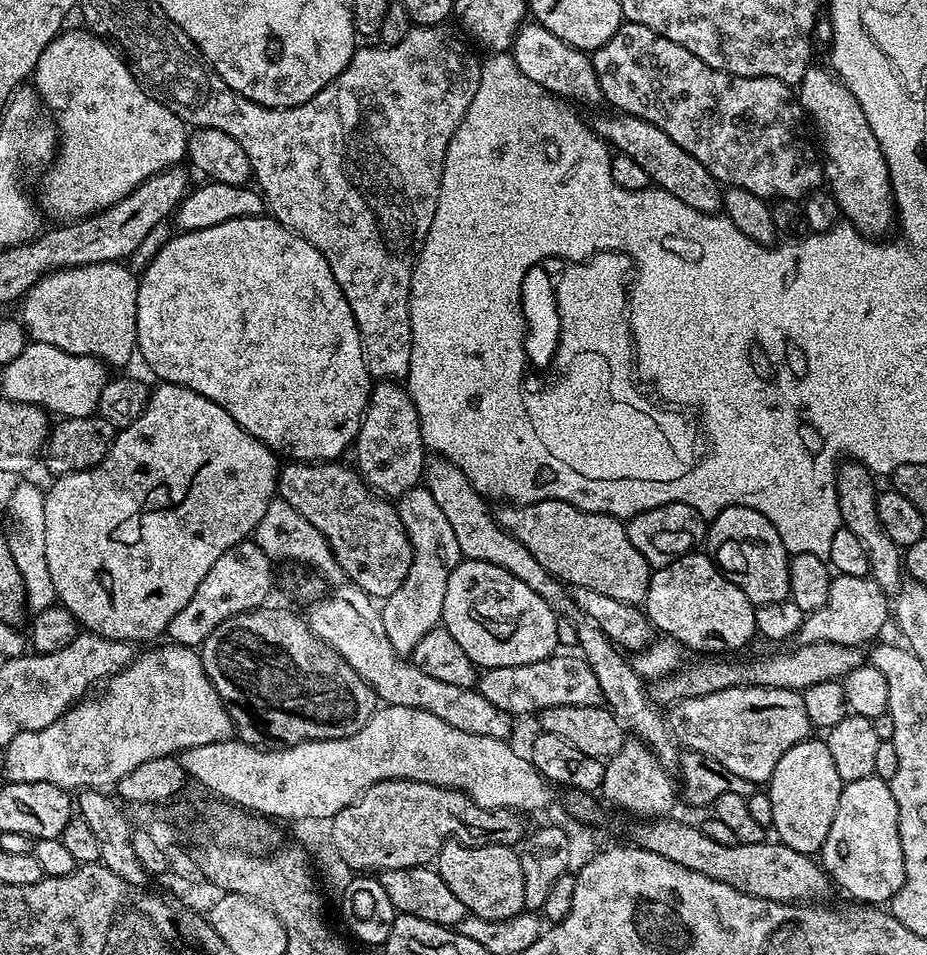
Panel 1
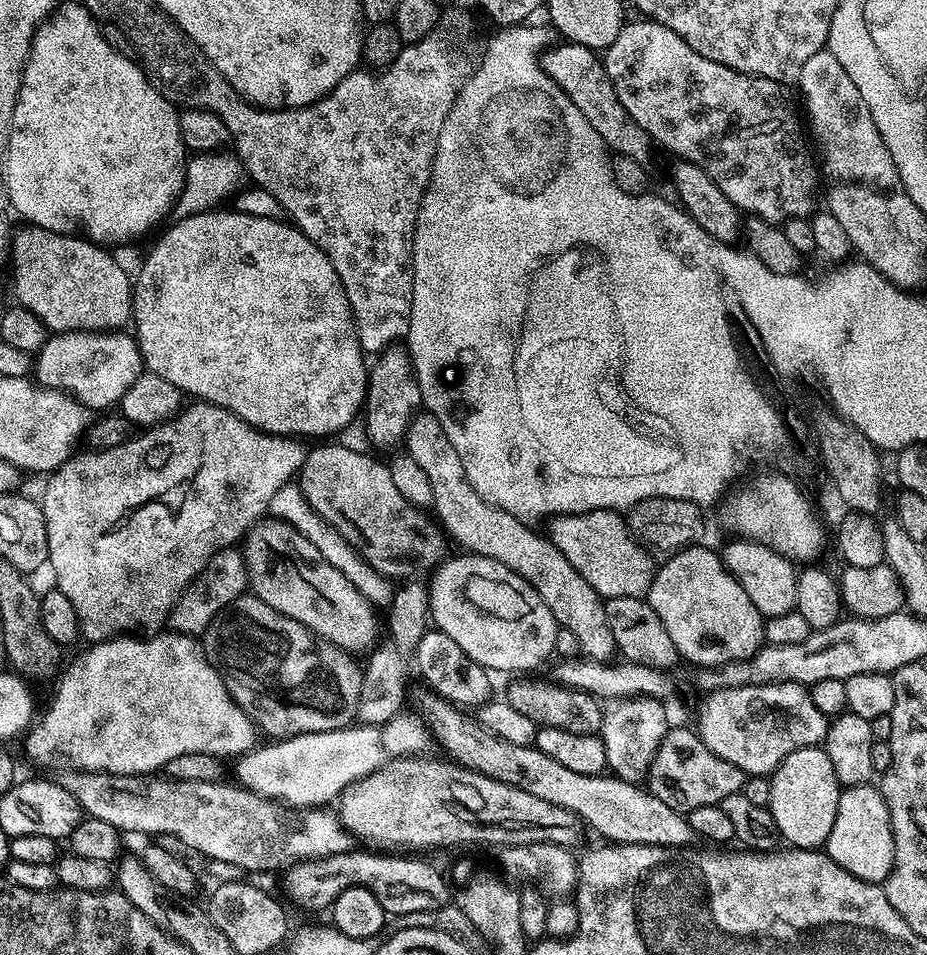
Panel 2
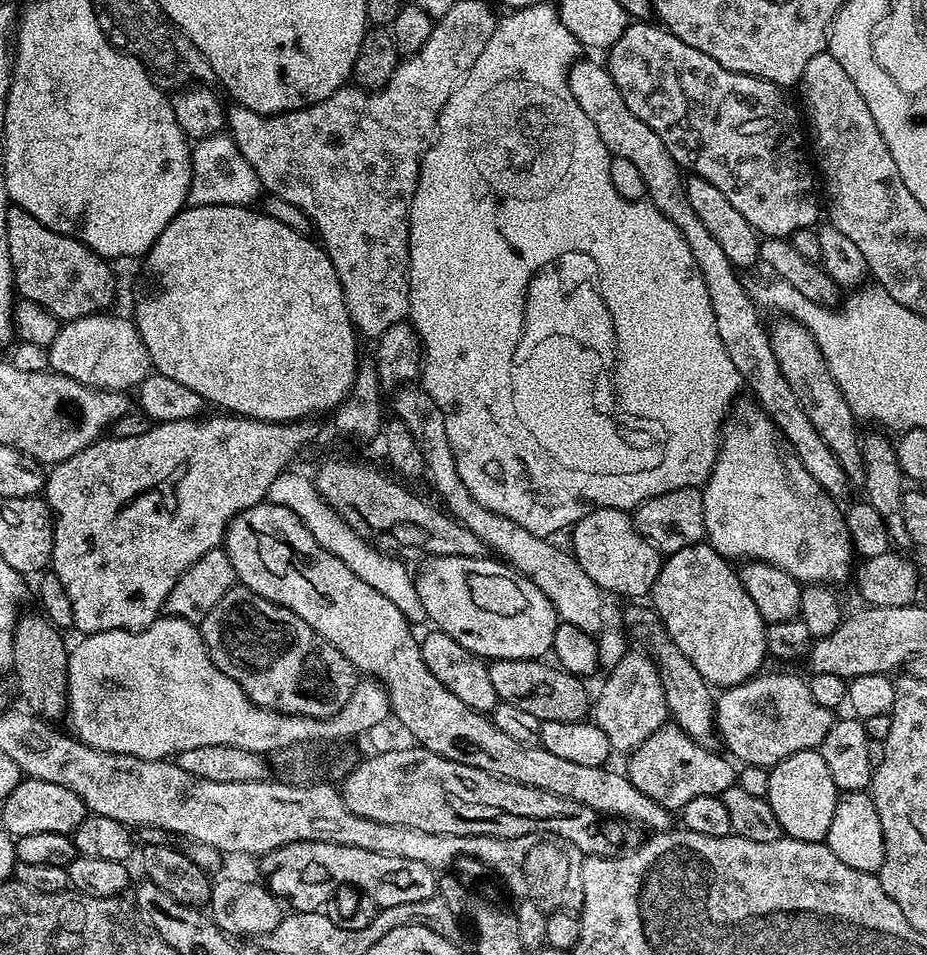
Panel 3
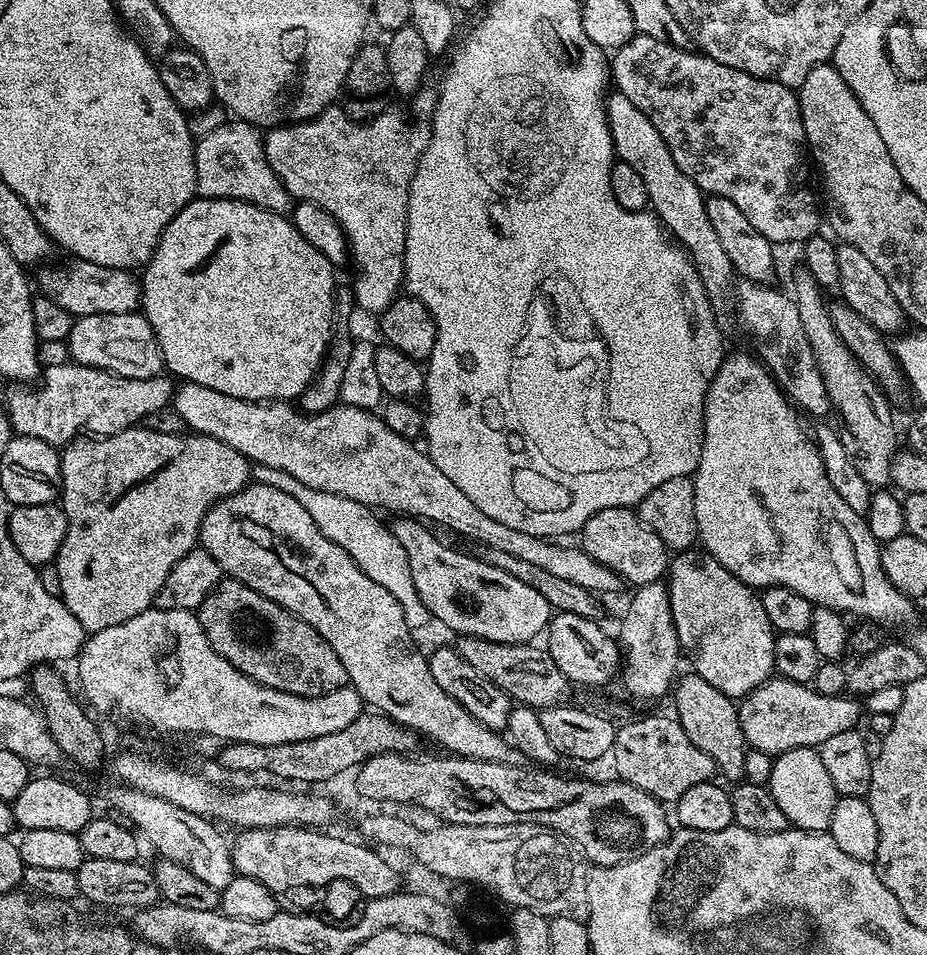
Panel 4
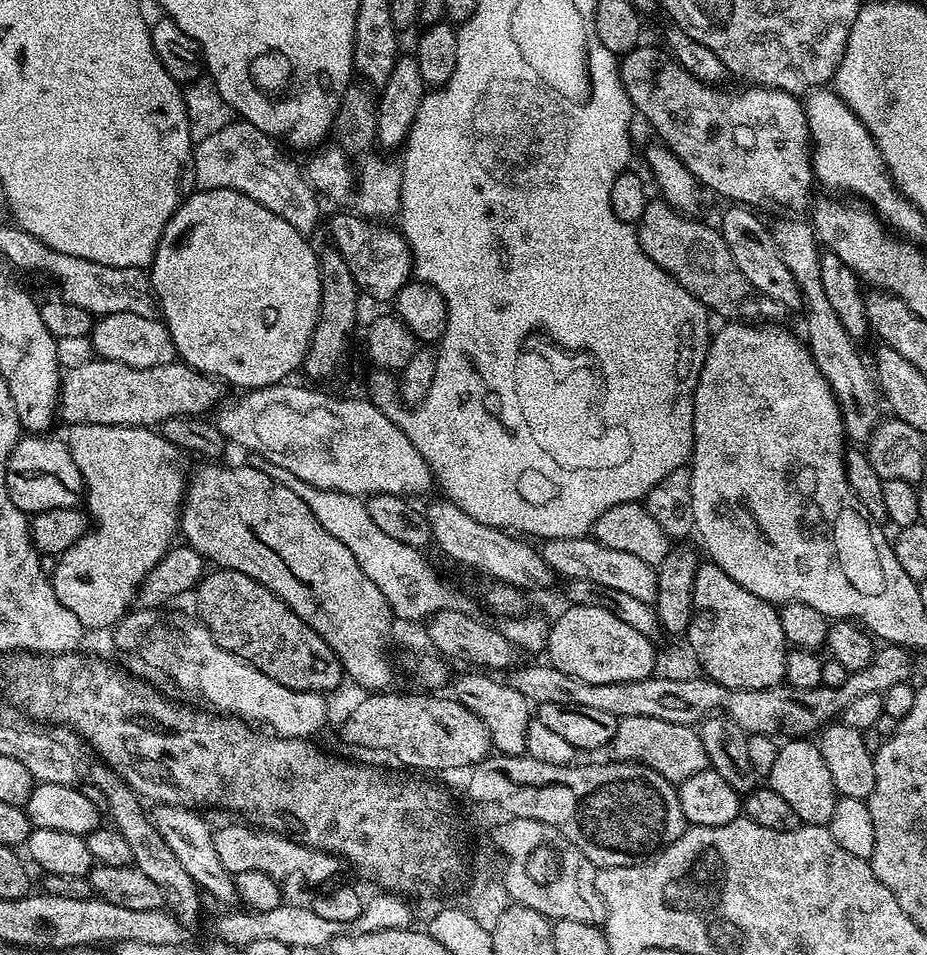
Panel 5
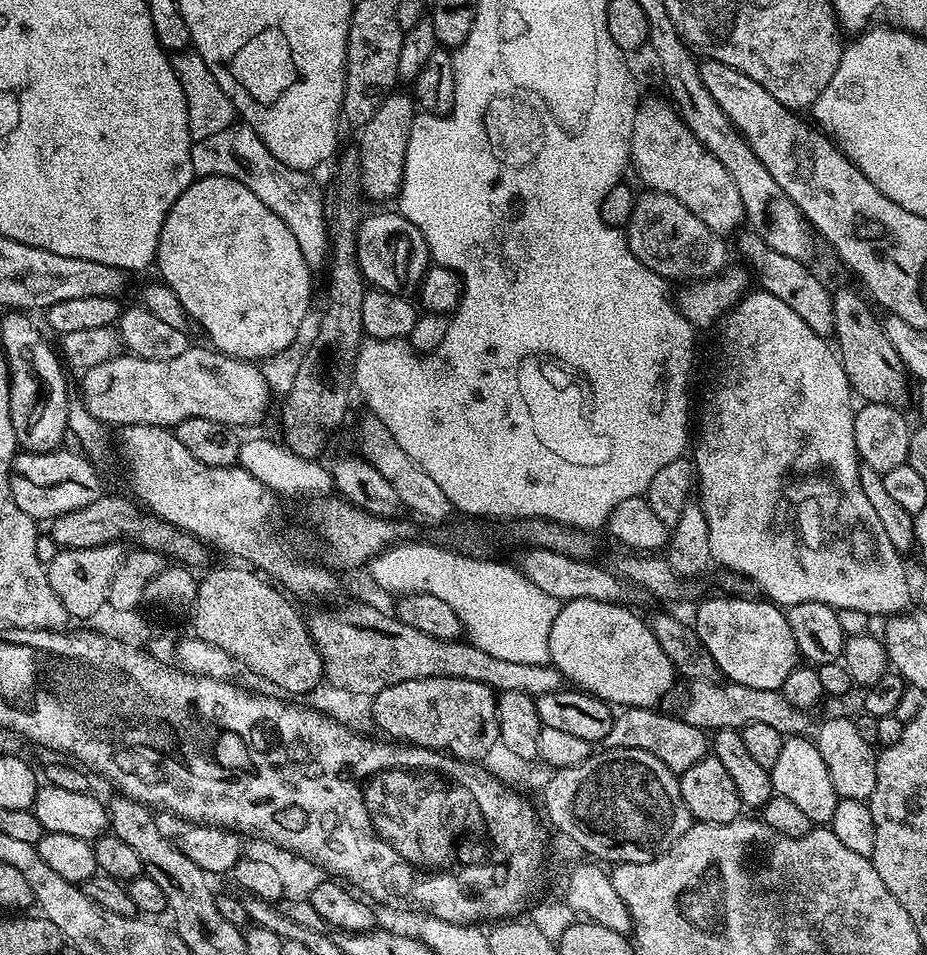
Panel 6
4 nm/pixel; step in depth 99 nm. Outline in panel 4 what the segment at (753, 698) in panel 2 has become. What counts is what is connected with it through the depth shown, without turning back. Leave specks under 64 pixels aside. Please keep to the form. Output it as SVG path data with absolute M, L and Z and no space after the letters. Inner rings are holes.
M773 678L762 686L758 686L751 694L739 701L738 707L742 734L749 748L757 748L774 758L779 756L781 752L795 748L819 749L820 744L826 742L826 738L832 737L833 734L842 734L842 730L856 728L859 725L860 708L862 712L861 701L855 695L818 694L815 688L807 684L790 682L783 678Z

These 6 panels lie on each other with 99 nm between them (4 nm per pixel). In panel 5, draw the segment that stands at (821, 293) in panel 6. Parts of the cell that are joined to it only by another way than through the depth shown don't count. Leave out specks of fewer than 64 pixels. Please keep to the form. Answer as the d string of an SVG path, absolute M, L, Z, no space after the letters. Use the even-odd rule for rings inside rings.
M728 206L720 216L720 224L718 223L718 230L726 242L726 250L730 250L730 258L734 258L734 266L738 266L742 274L746 274L746 282L750 282L754 290L778 302L786 310L799 309L800 291L798 284L794 282L794 274L786 270L786 262L782 262L774 246L769 225L764 225L756 216L759 215L747 206Z

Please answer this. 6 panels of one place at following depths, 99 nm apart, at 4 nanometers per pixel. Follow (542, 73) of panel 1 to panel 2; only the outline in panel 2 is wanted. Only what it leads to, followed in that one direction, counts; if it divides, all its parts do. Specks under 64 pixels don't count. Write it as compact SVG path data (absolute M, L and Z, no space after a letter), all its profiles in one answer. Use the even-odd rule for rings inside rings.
M560 42L557 48L545 47L540 56L540 68L559 86L566 98L570 98L570 102L582 110L586 122L598 130L615 155L634 158L642 165L649 163L648 155L654 149L654 141L646 130L642 130L642 126L638 126L638 122L634 122L634 118L630 118L630 114L626 114L626 106L618 102L618 94L614 94L604 61L593 49L571 42Z

